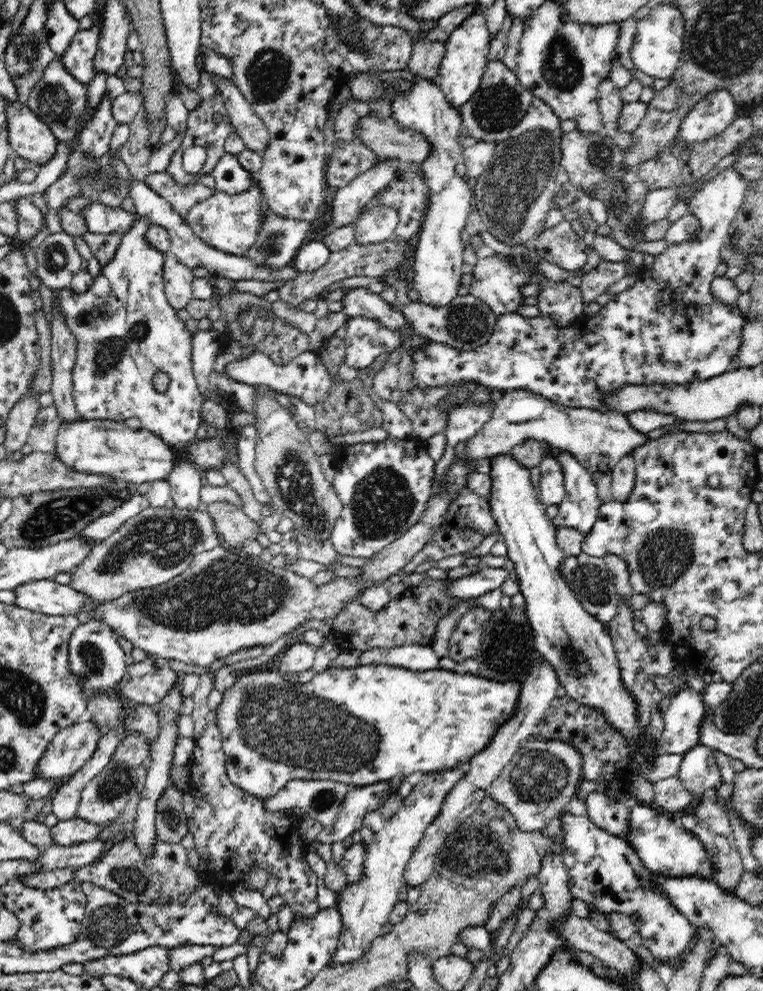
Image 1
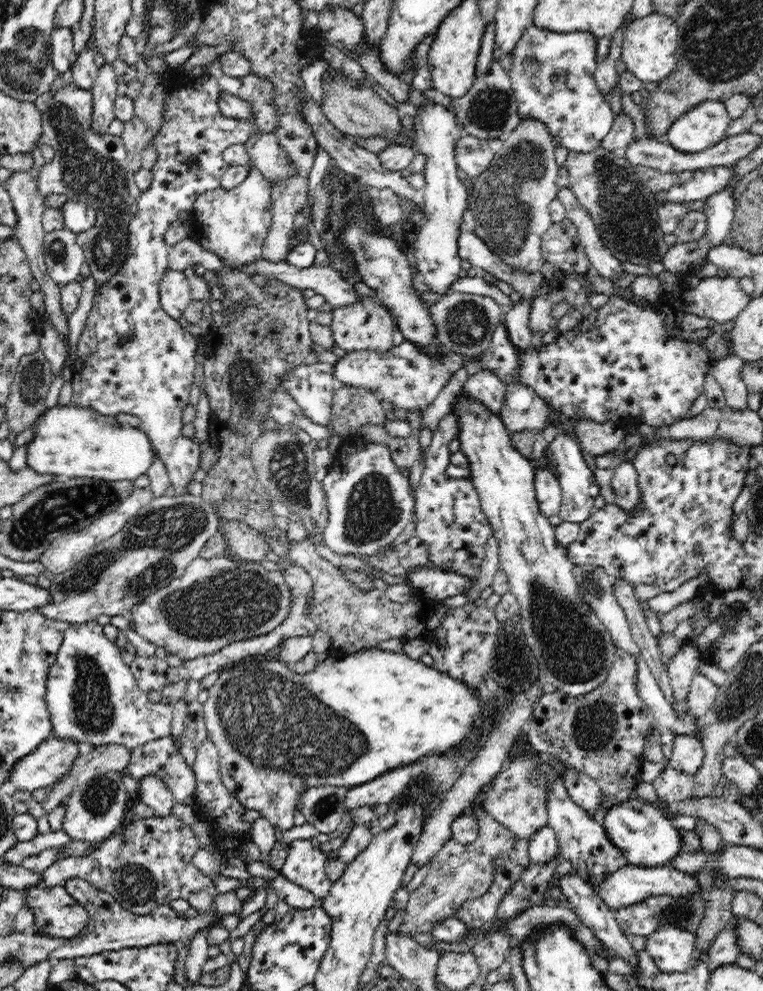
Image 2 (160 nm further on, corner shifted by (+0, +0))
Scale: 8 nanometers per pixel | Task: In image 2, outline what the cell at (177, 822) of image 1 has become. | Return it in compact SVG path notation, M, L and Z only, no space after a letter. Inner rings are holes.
M148 774L139 779L140 788L136 793L140 801L149 805L154 810L156 816L168 816L175 798L170 787L155 774Z

